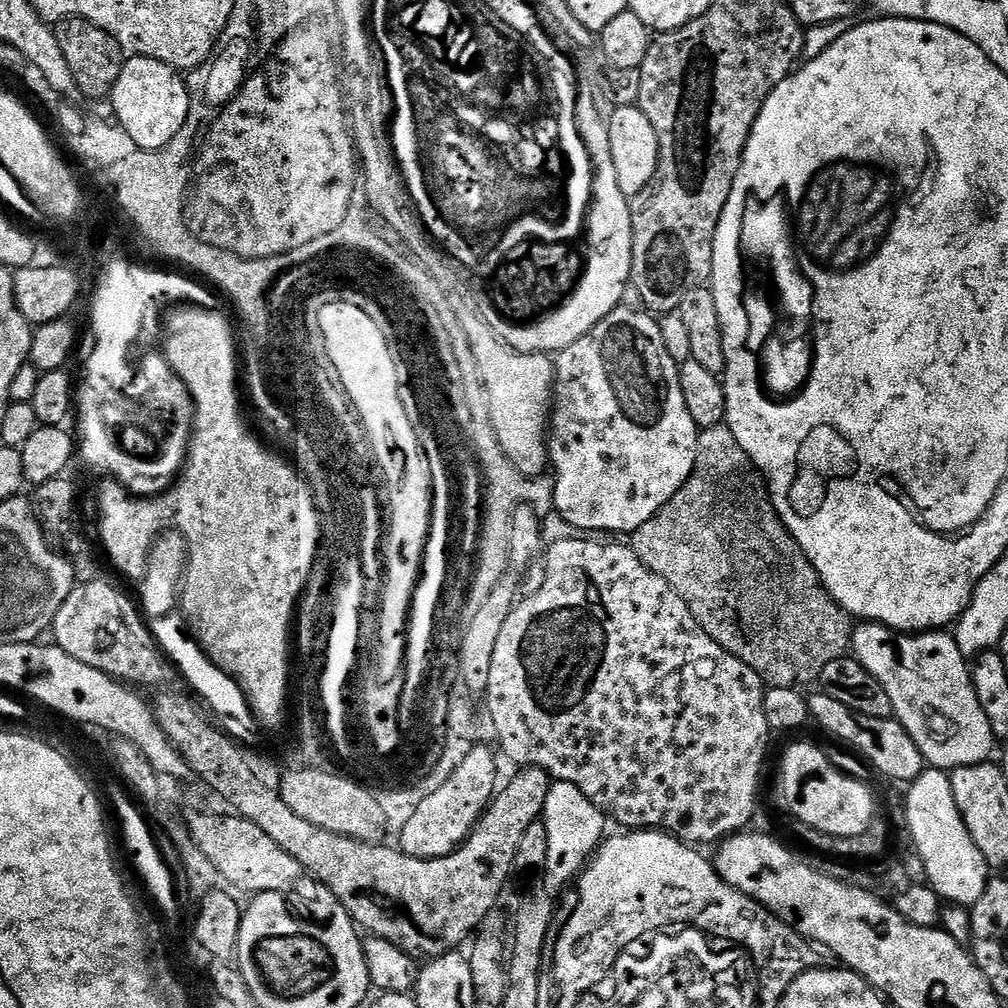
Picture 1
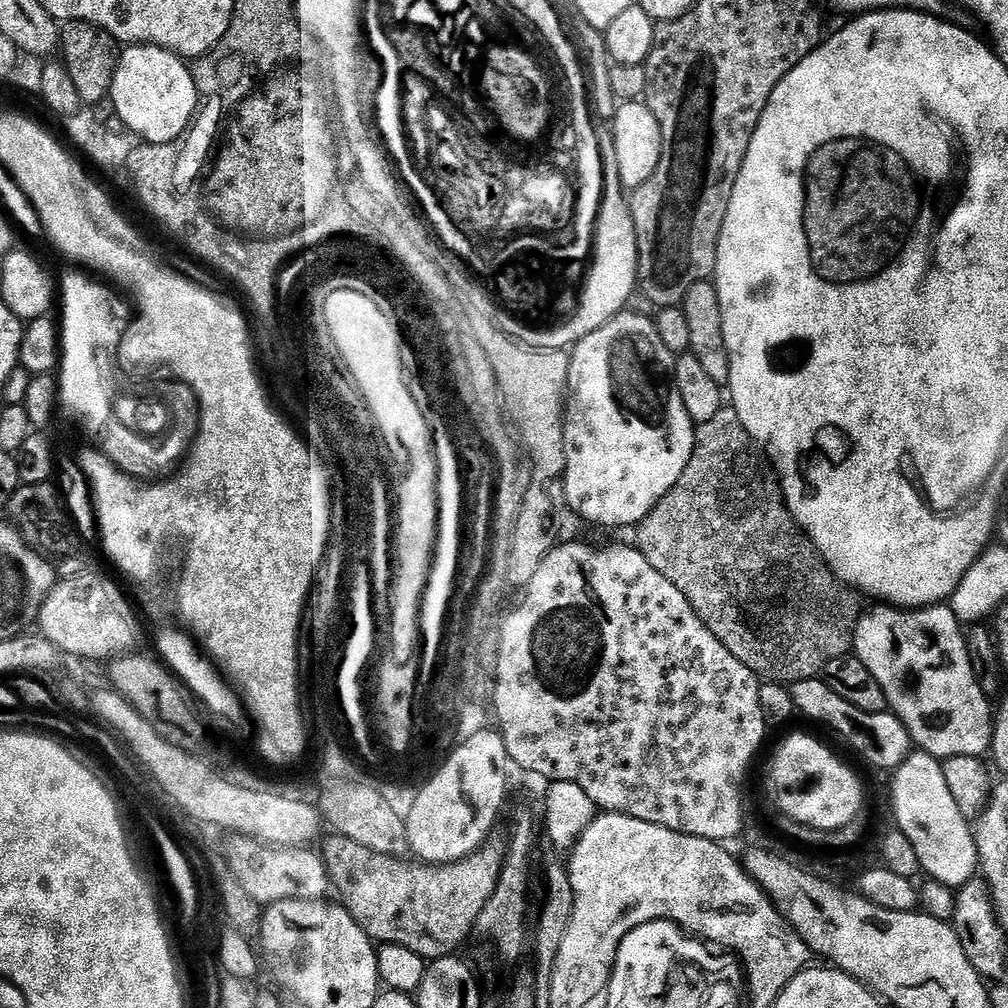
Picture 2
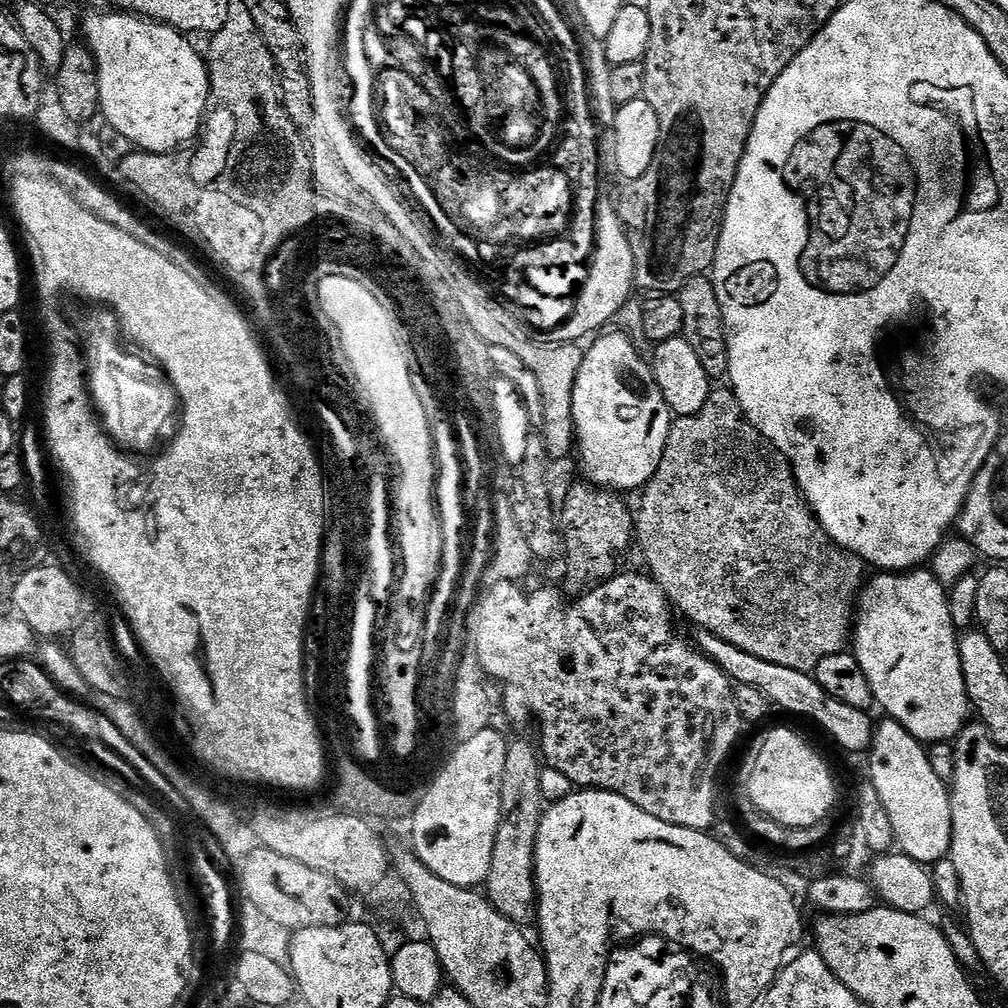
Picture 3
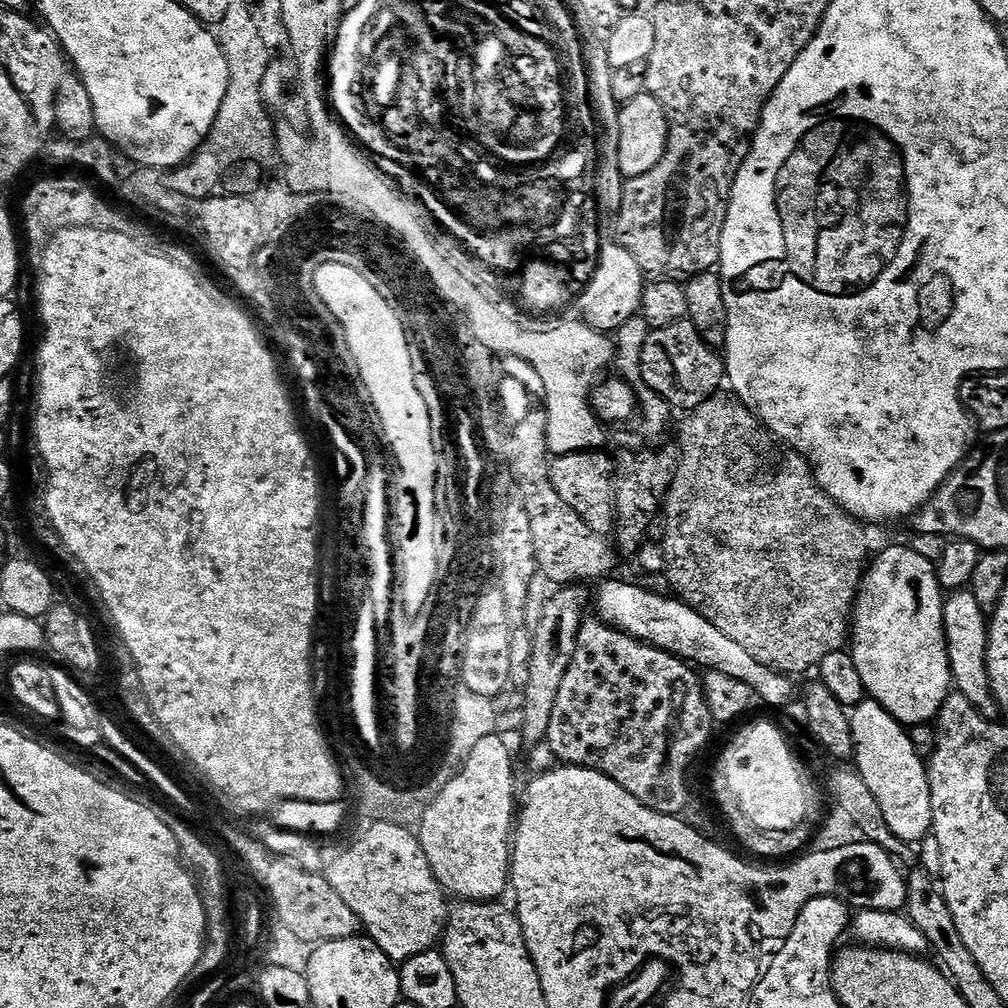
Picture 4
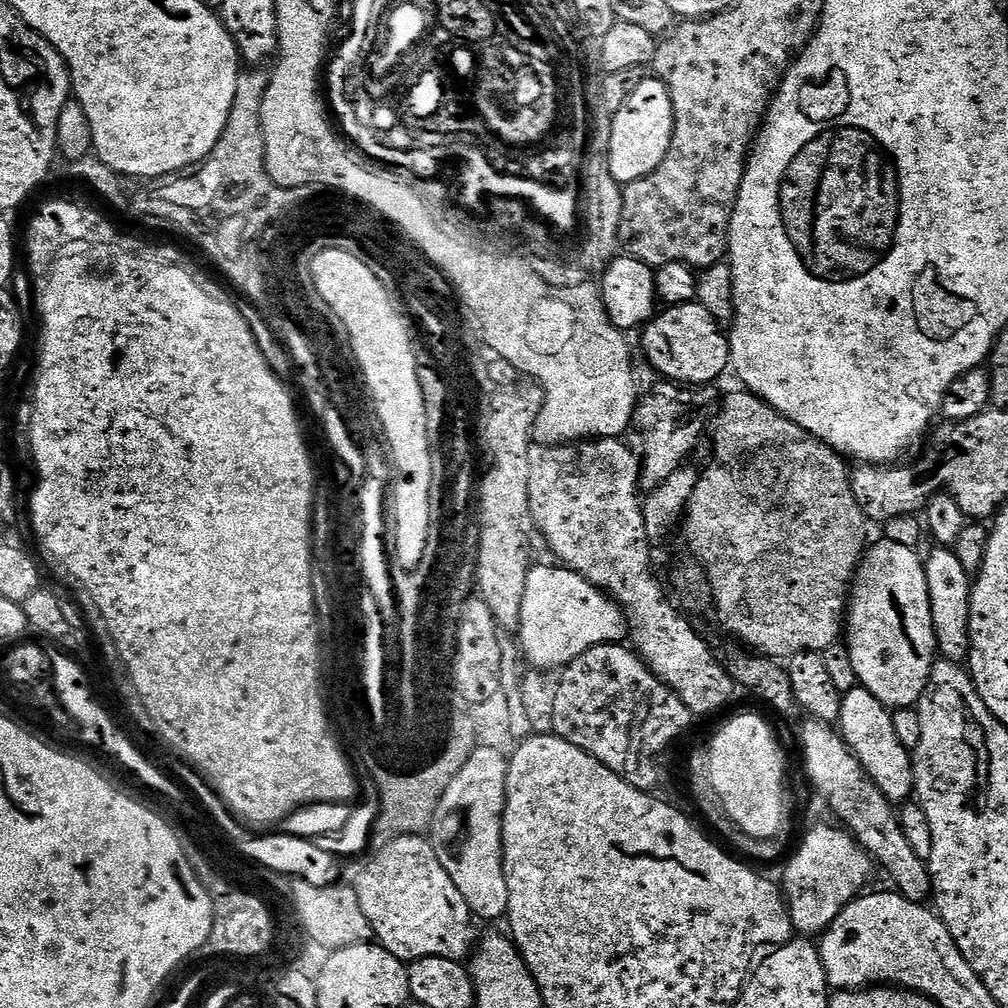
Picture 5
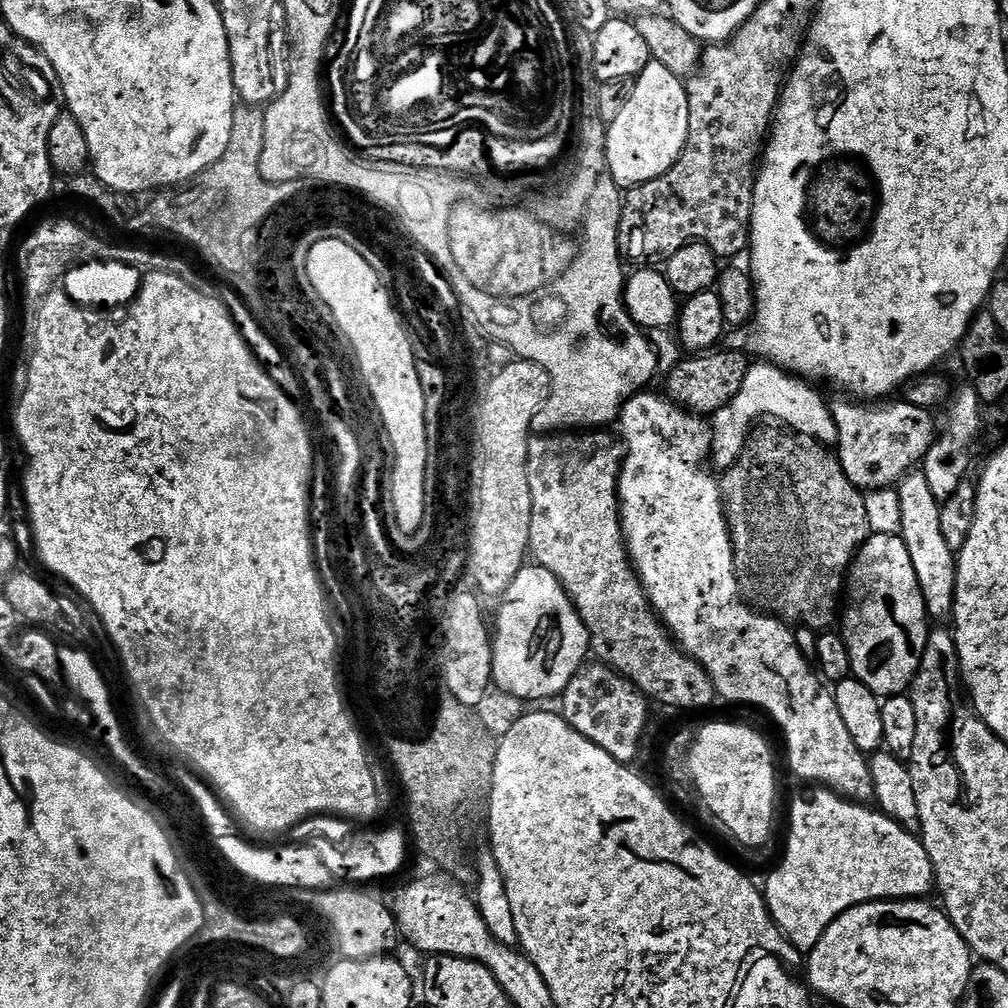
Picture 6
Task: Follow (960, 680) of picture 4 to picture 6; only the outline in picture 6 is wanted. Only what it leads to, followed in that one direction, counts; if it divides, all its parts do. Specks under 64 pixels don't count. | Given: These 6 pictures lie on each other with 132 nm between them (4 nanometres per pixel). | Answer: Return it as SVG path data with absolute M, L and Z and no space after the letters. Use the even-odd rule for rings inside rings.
M912 470L898 485L898 502L902 504L902 526L898 535L906 542L906 550L910 550L910 562L914 562L914 574L918 574L926 610L933 621L947 621L956 593L957 553L952 552L950 546L946 546L946 538L942 538L941 501L934 498L923 471Z

